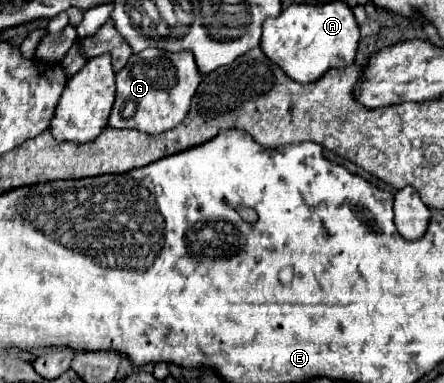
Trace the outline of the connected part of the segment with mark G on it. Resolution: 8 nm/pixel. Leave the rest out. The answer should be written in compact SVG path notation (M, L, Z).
M146 48L132 54L128 64L116 74L116 102L108 126L134 128L146 134L160 134L174 128L188 114L200 80L202 74L190 50L166 52L160 48Z

